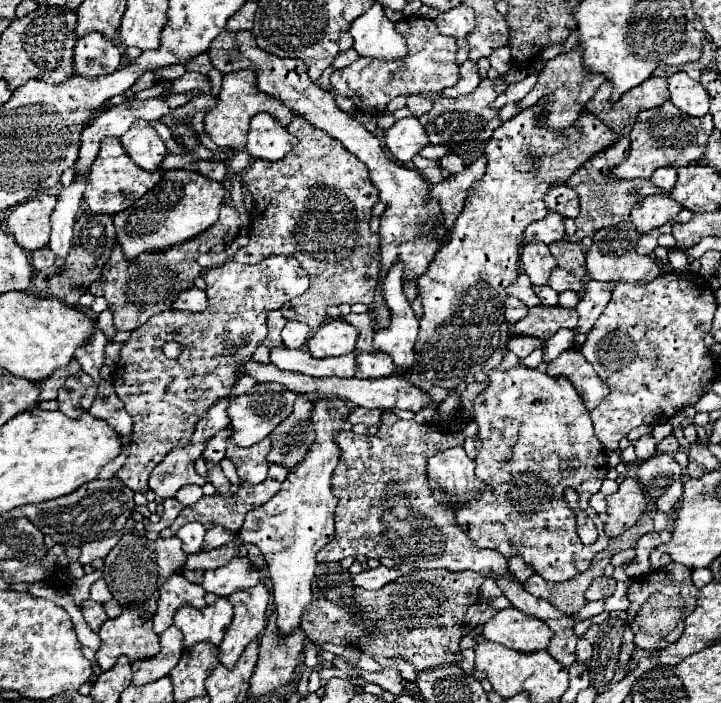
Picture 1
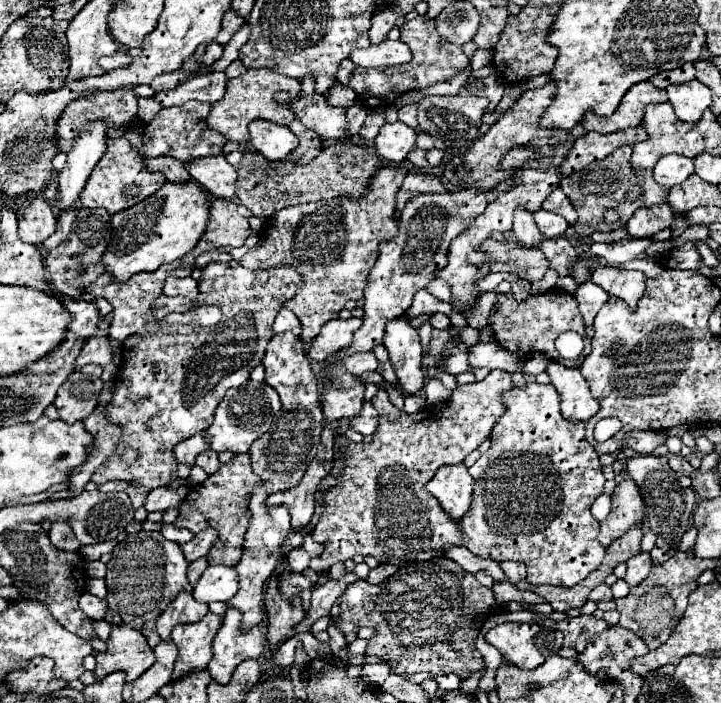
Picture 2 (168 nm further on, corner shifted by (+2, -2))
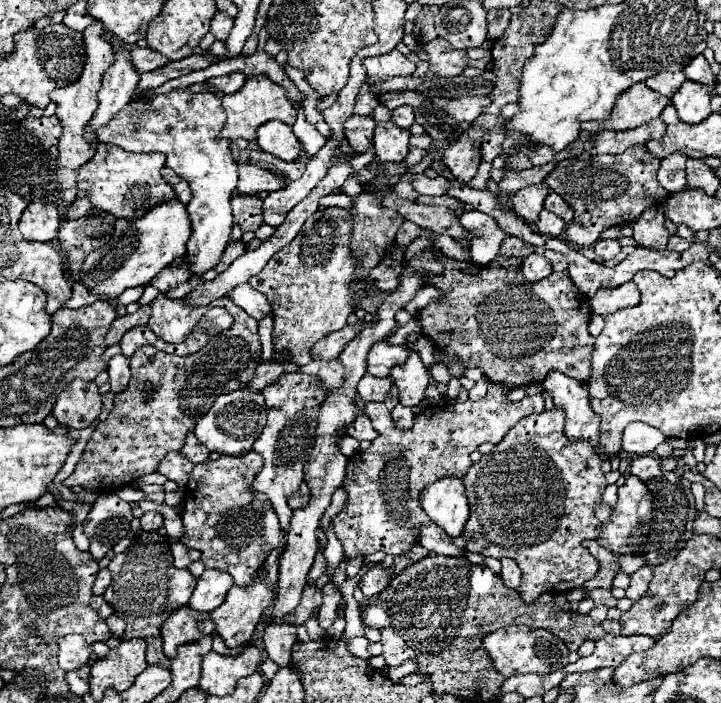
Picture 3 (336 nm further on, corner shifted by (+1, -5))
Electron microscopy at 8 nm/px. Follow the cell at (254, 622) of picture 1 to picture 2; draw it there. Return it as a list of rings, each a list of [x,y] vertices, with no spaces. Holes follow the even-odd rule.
[[[230,607],[218,635],[214,637],[214,657],[208,663],[208,671],[220,685],[226,685],[230,681],[234,669],[242,661],[258,659],[264,653],[264,637],[260,627],[252,627],[248,633],[242,633],[240,619],[242,615]]]

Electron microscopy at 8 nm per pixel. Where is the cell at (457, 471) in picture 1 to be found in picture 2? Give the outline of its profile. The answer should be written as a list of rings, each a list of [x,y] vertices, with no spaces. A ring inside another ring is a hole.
[[[444,465],[426,483],[426,489],[438,499],[440,507],[454,519],[460,521],[472,503],[474,479],[464,465]]]

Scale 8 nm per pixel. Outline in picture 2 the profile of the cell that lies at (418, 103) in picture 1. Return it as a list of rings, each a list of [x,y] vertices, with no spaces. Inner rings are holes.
[[[404,105],[400,111],[398,111],[398,119],[402,123],[406,123],[408,127],[418,127],[418,121],[416,121],[416,105]]]

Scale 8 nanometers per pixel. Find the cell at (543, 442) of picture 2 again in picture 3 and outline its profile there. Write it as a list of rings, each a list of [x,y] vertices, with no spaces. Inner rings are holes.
[[[559,408],[521,418],[489,454],[483,454],[481,460],[469,468],[463,478],[471,506],[471,516],[461,534],[465,550],[491,558],[515,560],[523,572],[517,590],[525,602],[533,602],[543,592],[567,594],[589,582],[599,570],[599,562],[583,542],[599,536],[601,522],[595,516],[595,508],[601,502],[607,480],[595,448],[587,440],[569,440],[563,432],[563,420],[565,414]]]

